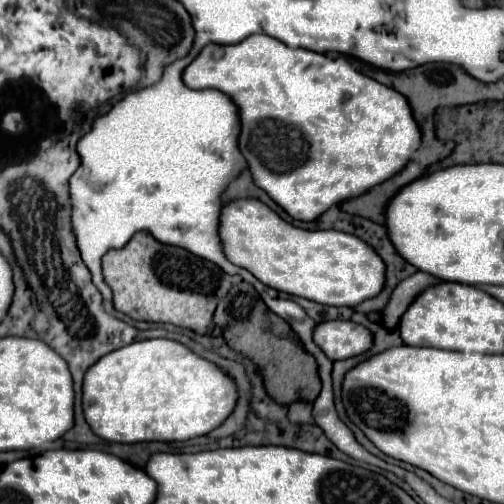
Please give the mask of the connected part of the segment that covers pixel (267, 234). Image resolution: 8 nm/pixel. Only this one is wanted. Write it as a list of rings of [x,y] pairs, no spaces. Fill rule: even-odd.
[[[232,200],[224,206],[220,216],[220,238],[224,244],[224,252],[230,262],[250,270],[262,284],[294,294],[300,298],[314,300],[326,306],[358,306],[368,298],[374,298],[382,292],[386,284],[386,264],[376,254],[372,246],[360,240],[354,234],[338,232],[338,230],[302,230],[282,220],[274,210],[270,210],[260,200]]]

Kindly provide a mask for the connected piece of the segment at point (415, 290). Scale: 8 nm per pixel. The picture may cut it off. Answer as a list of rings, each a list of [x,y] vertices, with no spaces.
[[[416,272],[412,274],[410,278],[406,278],[404,282],[400,282],[394,292],[392,292],[392,298],[388,302],[388,306],[384,308],[382,312],[382,322],[386,328],[394,328],[396,322],[400,320],[400,316],[408,310],[408,306],[412,304],[412,300],[424,292],[426,288],[434,286],[434,284],[440,284],[442,280],[432,276],[432,274],[426,274],[426,272]]]

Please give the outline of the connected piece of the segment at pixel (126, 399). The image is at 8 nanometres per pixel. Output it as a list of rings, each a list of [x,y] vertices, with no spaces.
[[[142,340],[102,356],[84,378],[84,416],[94,434],[108,442],[182,442],[216,430],[238,404],[238,384],[218,364],[198,356],[188,346],[166,340]]]

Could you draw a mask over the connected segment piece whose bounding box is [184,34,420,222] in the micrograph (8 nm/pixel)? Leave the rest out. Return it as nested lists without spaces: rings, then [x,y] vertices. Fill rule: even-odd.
[[[256,34],[256,36],[248,36],[240,44],[232,44],[232,46],[208,44],[198,54],[198,58],[184,70],[184,84],[190,86],[190,88],[194,88],[194,90],[218,88],[218,90],[226,92],[240,106],[240,120],[242,120],[240,150],[242,150],[244,158],[248,160],[248,166],[250,166],[250,172],[254,176],[254,182],[256,182],[256,186],[260,186],[276,204],[280,204],[296,220],[306,220],[306,222],[318,220],[328,208],[332,208],[332,206],[336,206],[340,202],[352,200],[356,196],[362,196],[368,190],[372,190],[374,186],[386,182],[388,178],[394,178],[400,170],[404,170],[404,166],[412,160],[412,154],[420,148],[420,126],[416,126],[416,118],[412,118],[412,108],[408,108],[408,100],[402,94],[398,94],[394,88],[388,88],[388,86],[384,86],[384,84],[380,84],[380,82],[364,76],[344,56],[340,56],[340,58],[328,58],[326,54],[318,54],[318,52],[312,52],[312,50],[288,48],[286,44],[278,42],[272,36]],[[256,56],[260,56],[260,58],[274,56],[278,60],[276,62],[268,62],[268,70],[256,70]]]

